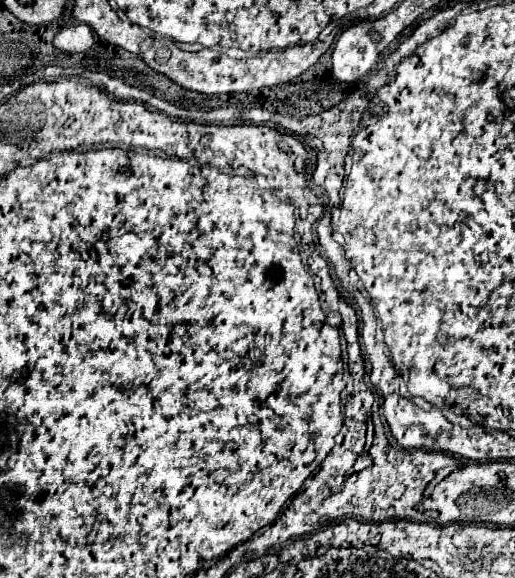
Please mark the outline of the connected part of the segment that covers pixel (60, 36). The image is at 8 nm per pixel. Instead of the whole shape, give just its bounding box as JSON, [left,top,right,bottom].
[53,23,95,53]

